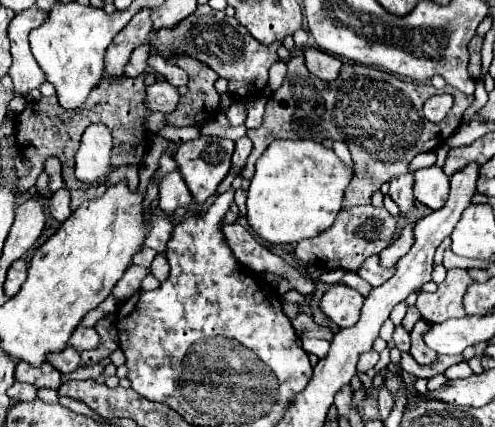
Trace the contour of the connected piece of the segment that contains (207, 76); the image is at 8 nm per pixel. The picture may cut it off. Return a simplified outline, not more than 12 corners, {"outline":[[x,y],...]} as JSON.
{"outline":[[182,54],[170,62],[186,70],[188,92],[180,96],[168,126],[198,126],[220,106],[218,74]]}

